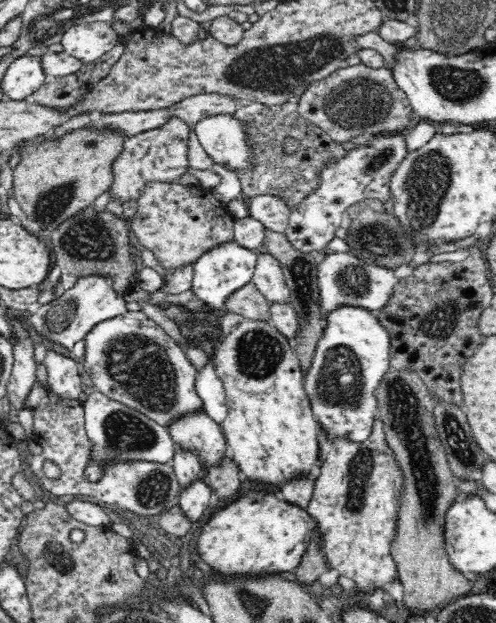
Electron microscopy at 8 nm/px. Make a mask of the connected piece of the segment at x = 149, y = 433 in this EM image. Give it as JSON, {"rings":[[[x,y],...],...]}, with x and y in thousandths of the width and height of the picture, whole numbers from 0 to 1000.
{"rings":[[[196,624],[175,636],[167,650],[171,692],[179,700],[179,708],[188,713],[183,737],[167,756],[175,770],[194,774],[206,767],[206,753],[220,742],[280,738],[347,743],[355,711],[333,684],[325,684],[292,665],[212,636]]]}

